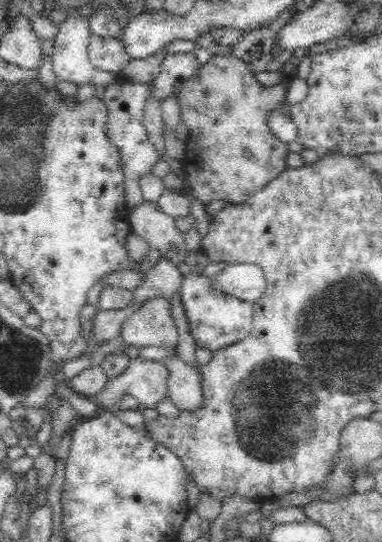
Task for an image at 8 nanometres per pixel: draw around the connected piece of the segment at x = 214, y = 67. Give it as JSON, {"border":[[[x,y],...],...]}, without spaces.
{"border":[[[215,54],[197,74],[182,85],[176,97],[182,123],[189,128],[186,154],[181,160],[186,176],[183,187],[189,187],[192,195],[203,204],[213,199],[229,202],[247,201],[251,194],[258,192],[268,181],[286,170],[283,155],[288,152],[286,144],[281,143],[265,126],[269,111],[280,109],[286,102],[287,87],[280,81],[277,85],[264,88],[259,85],[248,65],[234,54]]]}

